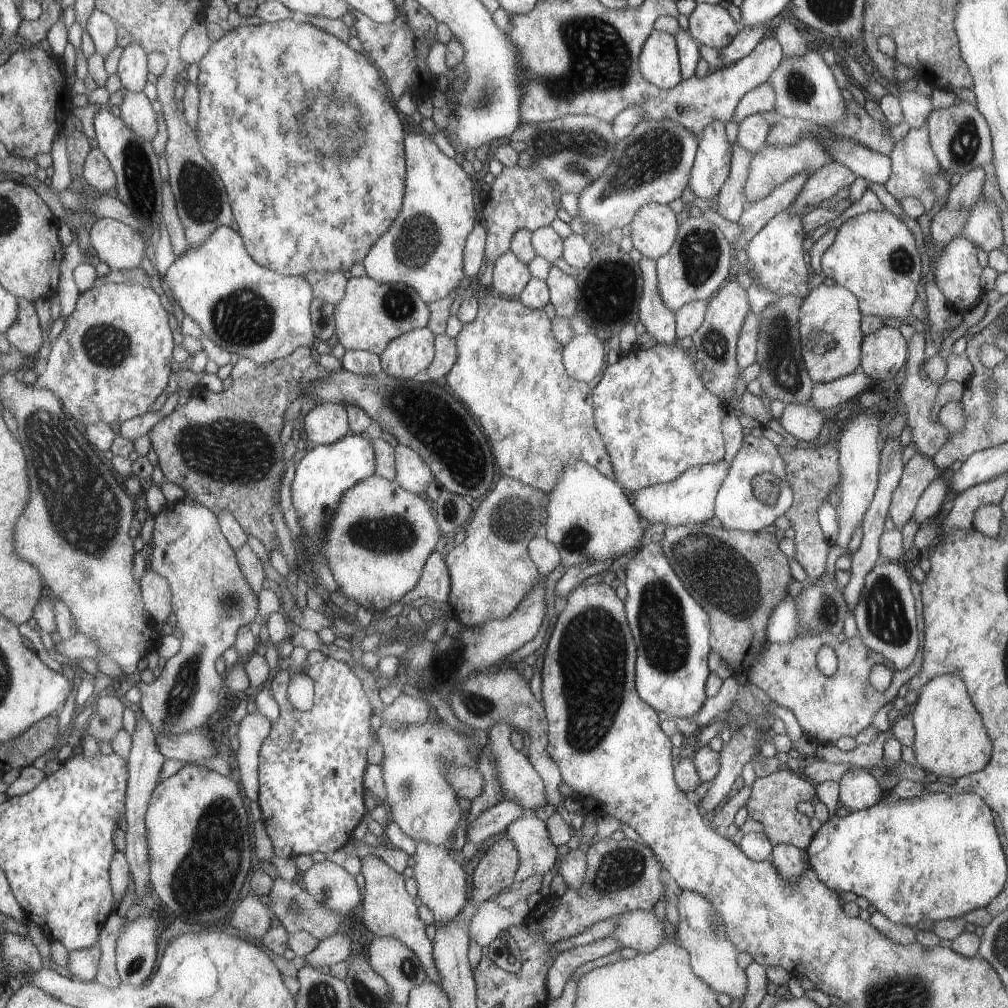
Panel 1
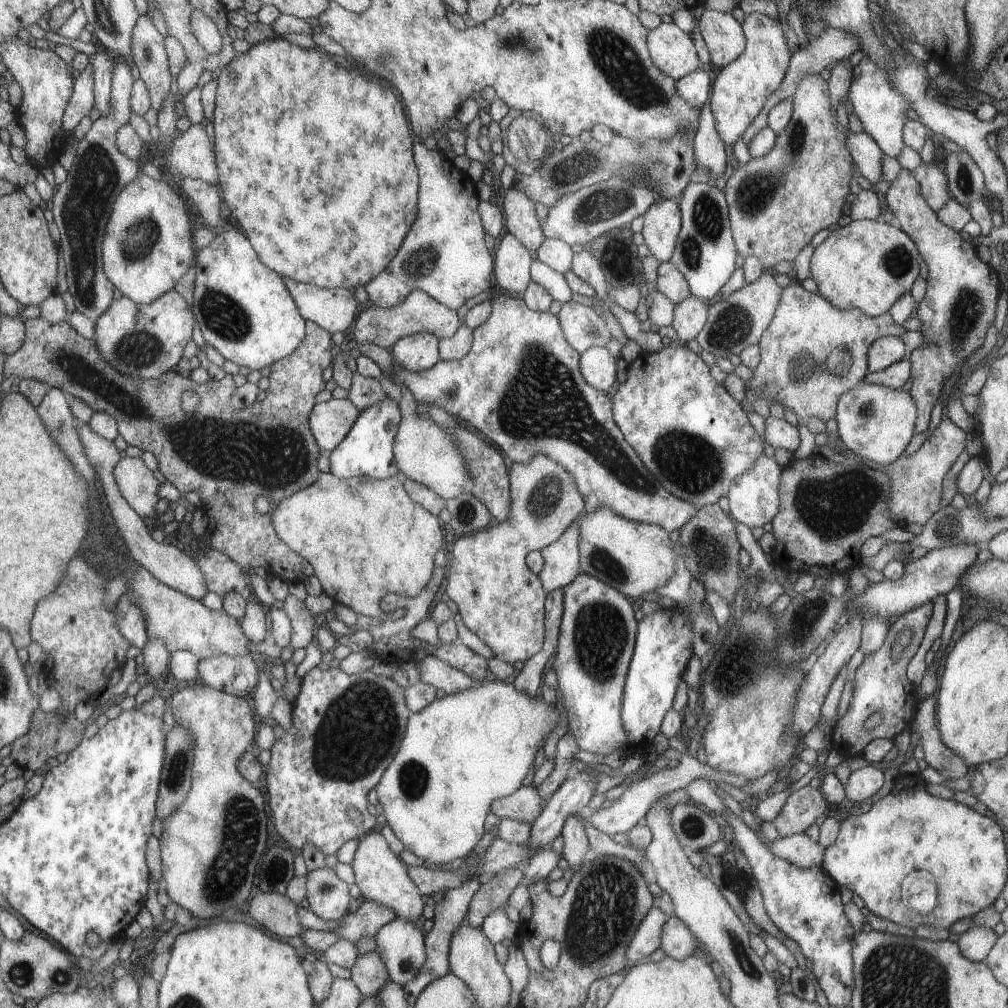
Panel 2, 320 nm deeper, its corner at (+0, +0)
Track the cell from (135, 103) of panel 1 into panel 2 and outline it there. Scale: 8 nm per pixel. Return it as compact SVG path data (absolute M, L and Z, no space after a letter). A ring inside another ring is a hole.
M145 15L138 16L131 30L131 64L137 67L139 79L146 84L149 92L149 108L158 112L163 100L168 96L174 85L170 81L167 70L167 56L163 48L163 37L155 30L153 22Z

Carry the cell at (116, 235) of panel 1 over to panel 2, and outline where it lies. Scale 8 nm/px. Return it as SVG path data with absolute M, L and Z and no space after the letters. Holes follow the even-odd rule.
M139 172L115 202L107 226L103 248L107 277L132 302L149 304L174 289L187 273L193 248L191 220L181 196L169 188L165 177L153 180Z

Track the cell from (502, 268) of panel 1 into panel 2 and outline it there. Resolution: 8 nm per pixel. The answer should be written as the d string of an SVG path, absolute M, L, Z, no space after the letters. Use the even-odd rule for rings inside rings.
M505 234L495 250L495 282L503 290L523 293L530 284L529 264L532 264L529 251L511 234Z

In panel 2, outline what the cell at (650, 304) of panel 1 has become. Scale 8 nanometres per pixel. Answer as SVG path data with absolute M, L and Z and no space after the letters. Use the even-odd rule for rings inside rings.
M669 261L659 262L656 268L655 286L651 289L663 294L673 305L690 296L685 278L675 266L669 264Z

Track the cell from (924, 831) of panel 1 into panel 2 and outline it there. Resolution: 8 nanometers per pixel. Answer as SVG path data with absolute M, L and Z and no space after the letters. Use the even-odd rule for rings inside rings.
M919 784L917 788L903 788L895 794L889 792L881 800L873 802L865 814L849 812L839 824L837 838L831 842L831 846L823 848L821 869L838 887L845 886L855 893L867 910L880 918L911 929L928 925L949 930L949 926L957 920L974 916L979 910L989 907L997 899L997 892L1002 892L1007 874L1004 837L1001 828L991 818L953 799L934 798L923 790L923 784ZM915 876L921 876L923 882L935 882L937 886L935 906L929 914L919 914L907 908L907 884Z

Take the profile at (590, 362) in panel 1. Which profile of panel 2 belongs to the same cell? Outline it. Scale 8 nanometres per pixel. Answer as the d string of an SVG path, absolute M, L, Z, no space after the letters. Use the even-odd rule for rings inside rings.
M589 346L579 356L579 367L586 383L604 394L615 382L615 358L605 347Z

